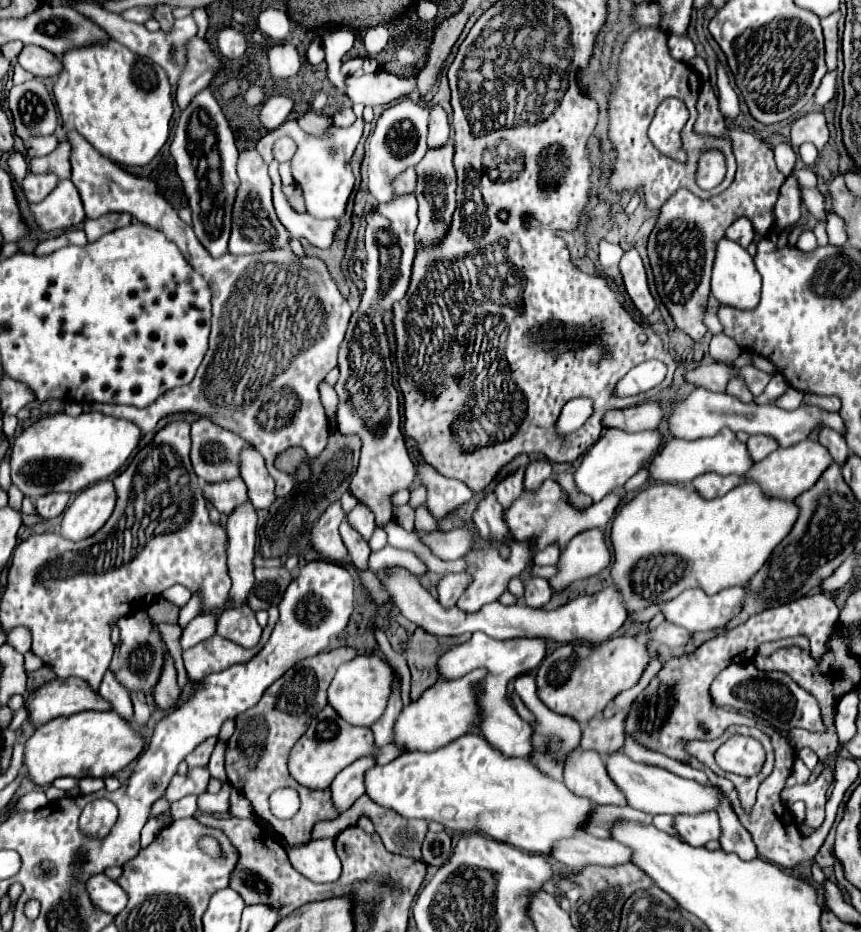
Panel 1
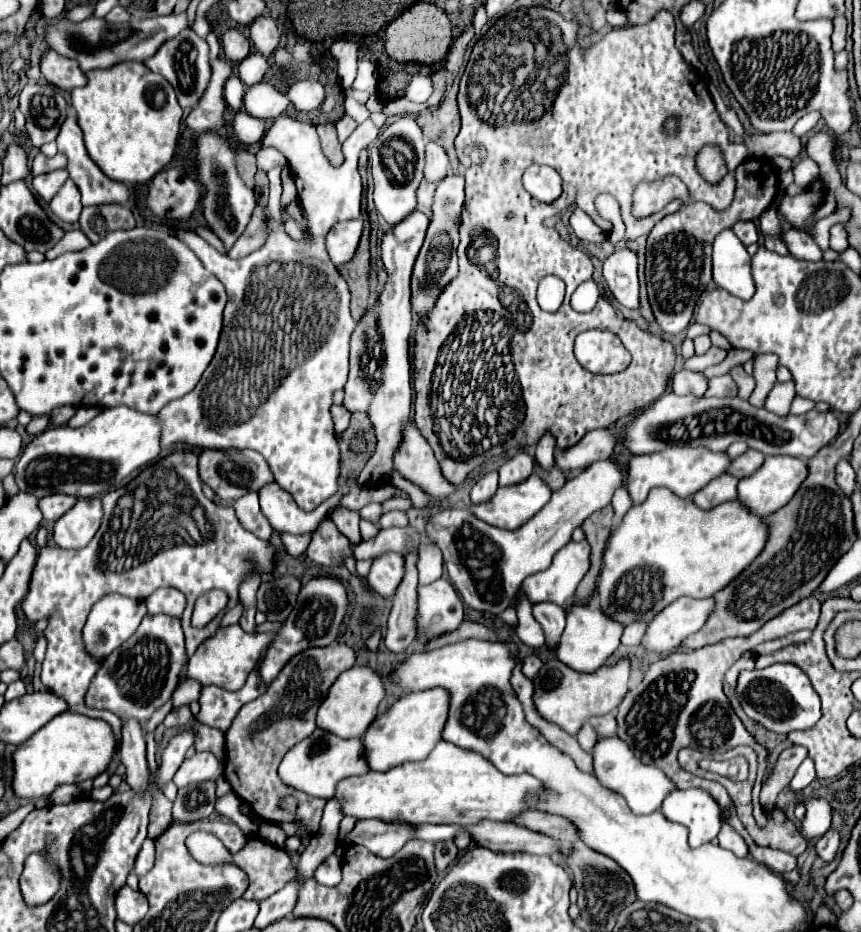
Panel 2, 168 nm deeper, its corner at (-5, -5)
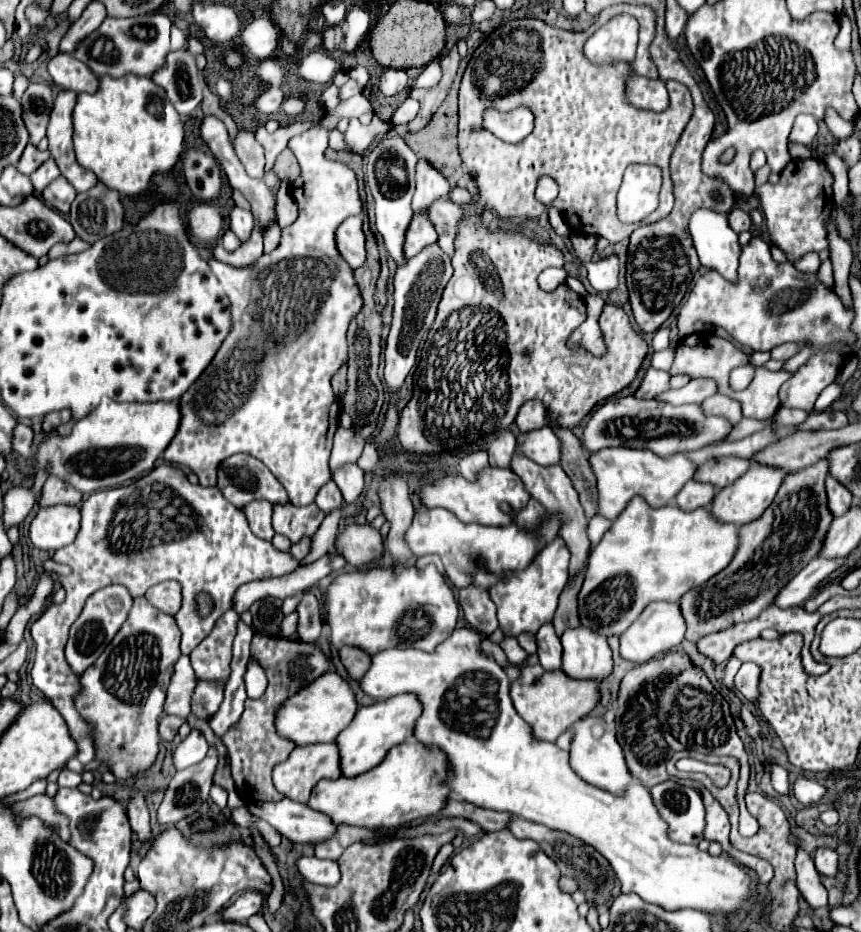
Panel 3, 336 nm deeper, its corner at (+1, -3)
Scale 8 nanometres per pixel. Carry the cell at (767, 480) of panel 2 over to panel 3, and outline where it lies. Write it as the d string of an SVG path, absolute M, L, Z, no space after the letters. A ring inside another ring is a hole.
M752 461L746 475L742 475L732 485L728 485L728 487L720 489L720 493L716 493L716 497L714 497L712 505L710 505L710 511L712 511L712 515L716 519L720 519L724 523L734 523L738 527L742 523L750 523L754 519L758 519L770 507L770 503L774 501L784 477L786 477L786 471L782 471L778 467L772 467L772 465Z

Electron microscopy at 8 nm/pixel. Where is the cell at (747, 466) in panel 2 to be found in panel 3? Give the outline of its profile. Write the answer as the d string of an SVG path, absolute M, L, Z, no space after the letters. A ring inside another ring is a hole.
M718 457L712 459L696 471L694 479L704 481L704 483L714 483L718 489L734 483L738 477L742 477L750 467L748 459L742 457Z

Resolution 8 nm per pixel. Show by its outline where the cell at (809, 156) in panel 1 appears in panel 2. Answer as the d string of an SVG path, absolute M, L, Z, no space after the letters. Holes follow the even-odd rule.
M800 159L796 165L794 165L794 183L800 185L800 187L808 187L814 179L818 179L818 169L816 169L816 163L812 159Z

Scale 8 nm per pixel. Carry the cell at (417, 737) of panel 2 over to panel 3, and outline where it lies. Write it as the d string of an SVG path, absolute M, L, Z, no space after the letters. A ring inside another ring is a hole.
M414 693L394 695L386 701L360 707L352 723L336 739L342 755L342 775L356 777L380 765L392 747L414 737L414 725L420 715L422 715L422 703Z

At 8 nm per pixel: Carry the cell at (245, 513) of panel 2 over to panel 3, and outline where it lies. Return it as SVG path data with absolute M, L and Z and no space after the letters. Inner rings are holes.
M256 499L256 501L250 501L246 507L242 507L242 511L244 511L254 535L258 535L260 539L266 539L266 541L270 541L274 537L274 529L270 523L270 517L272 517L270 503Z

